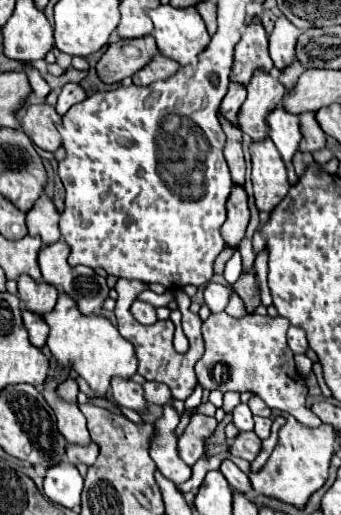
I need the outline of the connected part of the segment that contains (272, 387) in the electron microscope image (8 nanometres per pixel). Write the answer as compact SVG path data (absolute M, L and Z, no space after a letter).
M211 313L201 327L205 353L195 365L201 387L209 391L219 389L221 393L249 391L259 395L271 409L291 413L307 427L319 427L321 419L305 405L307 385L297 373L293 351L287 345L287 329L289 321L285 317L261 317L255 313L235 319L227 313Z

